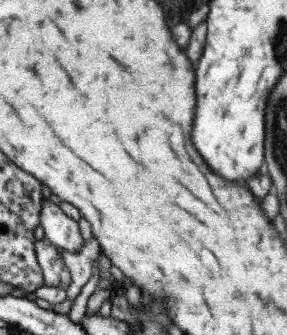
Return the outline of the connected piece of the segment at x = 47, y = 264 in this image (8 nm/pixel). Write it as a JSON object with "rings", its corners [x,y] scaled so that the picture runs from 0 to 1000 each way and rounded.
{"rings":[[[153,707],[122,713],[115,737],[132,794],[143,800],[150,851],[226,866],[244,848],[247,824],[195,737]]]}

